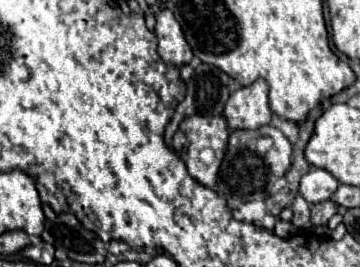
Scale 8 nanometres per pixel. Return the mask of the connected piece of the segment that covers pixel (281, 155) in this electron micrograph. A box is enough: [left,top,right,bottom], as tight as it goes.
[218,126,292,200]

